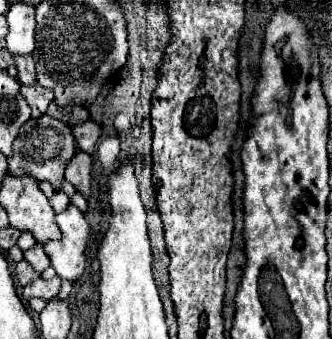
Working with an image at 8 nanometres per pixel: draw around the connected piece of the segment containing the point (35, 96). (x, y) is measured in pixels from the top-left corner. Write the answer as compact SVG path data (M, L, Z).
M33 83L33 85L21 85L19 91L21 91L21 95L25 97L27 105L31 107L33 117L45 115L47 105L53 101L53 91L51 91L51 89L45 89L45 87L39 85L39 83Z

